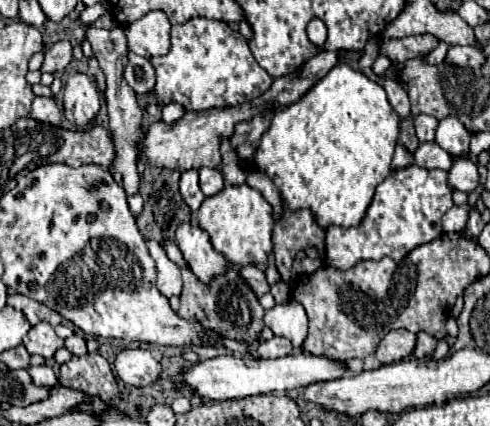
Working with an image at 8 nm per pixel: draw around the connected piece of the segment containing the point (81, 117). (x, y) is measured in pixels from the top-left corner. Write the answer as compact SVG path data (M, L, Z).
M85 73L71 75L63 89L63 109L65 117L73 125L87 125L99 111L99 93L95 79Z

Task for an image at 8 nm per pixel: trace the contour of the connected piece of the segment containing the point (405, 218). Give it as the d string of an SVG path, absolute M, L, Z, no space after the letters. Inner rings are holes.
M409 165L391 175L377 187L363 221L357 227L327 227L327 265L335 269L351 269L363 259L393 257L401 261L411 249L429 243L441 235L441 217L453 207L447 171L423 169Z

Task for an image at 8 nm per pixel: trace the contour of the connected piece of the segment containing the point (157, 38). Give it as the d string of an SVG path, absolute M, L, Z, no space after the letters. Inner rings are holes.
M149 11L139 21L131 23L125 33L129 49L141 57L157 57L169 53L169 29L171 23L163 11Z

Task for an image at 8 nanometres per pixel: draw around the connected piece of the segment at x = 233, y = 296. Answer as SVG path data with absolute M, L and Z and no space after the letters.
M181 267L181 277L183 277L183 291L179 295L181 305L179 305L179 317L195 317L195 321L203 321L207 329L215 331L221 337L227 339L237 339L251 343L259 337L263 325L263 307L259 305L257 295L253 289L247 285L247 281L239 275L237 267L227 267L223 275L215 275L213 281L207 285L199 281L189 267Z

